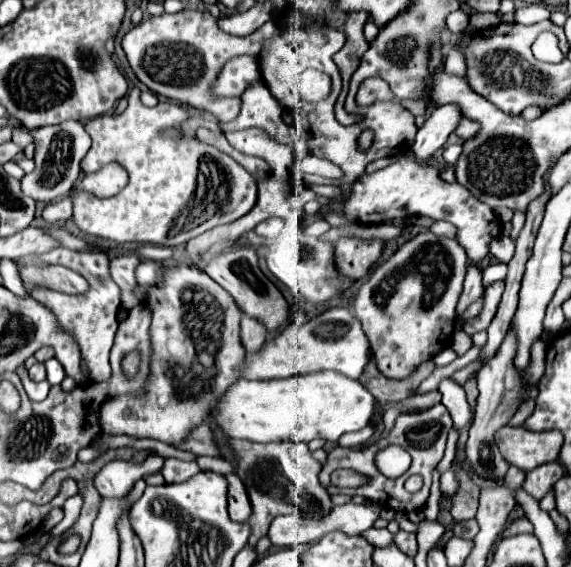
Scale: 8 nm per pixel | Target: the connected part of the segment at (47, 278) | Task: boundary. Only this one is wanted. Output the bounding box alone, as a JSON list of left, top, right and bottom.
[21,265,87,293]

